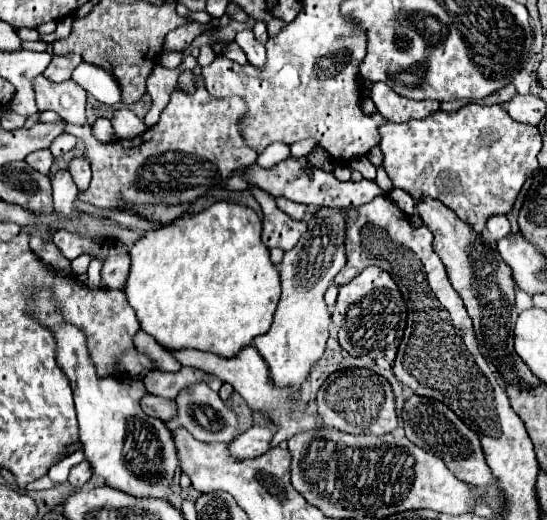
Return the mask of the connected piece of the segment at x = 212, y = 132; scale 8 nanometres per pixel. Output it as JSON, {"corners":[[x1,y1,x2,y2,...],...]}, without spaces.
{"corners":[[175,90,169,104,161,112,159,124,149,128,139,140,113,140,99,142,91,126,73,126,59,118,55,112,41,112,41,122,63,122,65,132,85,142,85,158,91,164,93,180,79,200,99,208,123,208,141,204,191,204,205,196,209,190,227,182,227,178,241,166,251,166,257,152,245,146,237,128,239,118,245,114,241,98,231,96,217,100,207,90,183,94]]}

